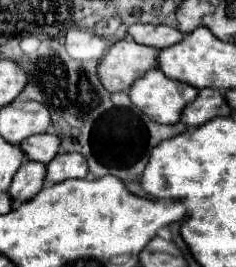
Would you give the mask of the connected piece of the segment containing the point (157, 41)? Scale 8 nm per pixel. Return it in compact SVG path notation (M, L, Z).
M133 24L127 28L127 36L137 44L155 46L159 50L173 46L183 38L183 34L177 28L159 26L159 24Z

